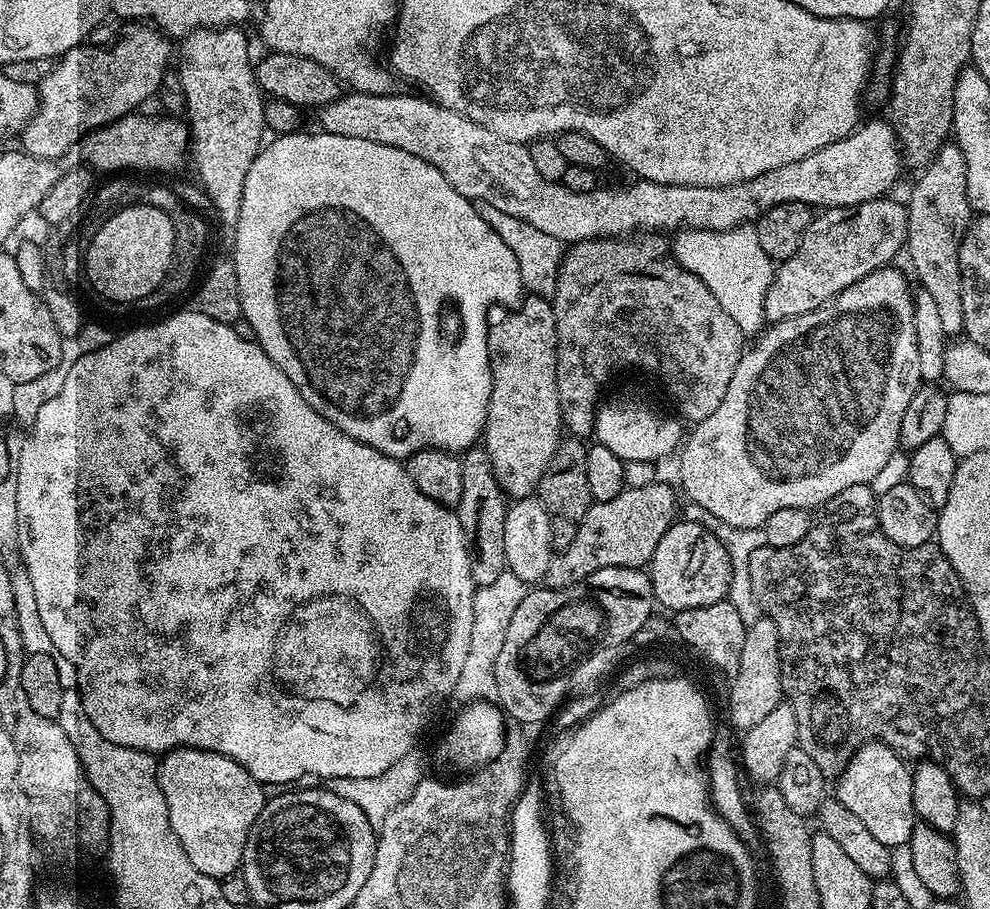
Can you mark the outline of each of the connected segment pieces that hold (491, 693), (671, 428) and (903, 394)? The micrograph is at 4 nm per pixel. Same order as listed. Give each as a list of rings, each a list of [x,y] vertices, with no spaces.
[[[504,571],[486,587],[477,589],[474,598],[474,623],[470,636],[469,653],[466,654],[462,672],[455,683],[453,699],[459,703],[471,703],[473,700],[493,699],[495,697],[494,666],[497,665],[502,642],[506,638],[510,618],[518,608],[519,602],[525,597],[528,586],[524,580],[518,578],[513,572]]]
[[[636,400],[604,402],[596,410],[594,436],[602,446],[606,446],[606,450],[614,450],[620,460],[660,462],[663,456],[670,455],[672,451],[673,455],[681,447],[686,432],[686,428],[683,428],[685,425],[675,415],[672,416],[663,416]]]
[[[889,266],[879,268],[866,278],[854,282],[854,286],[842,290],[842,294],[838,294],[830,303],[824,304],[818,310],[810,310],[810,314],[787,316],[784,320],[775,321],[755,341],[757,344],[753,348],[751,345],[745,351],[744,357],[738,362],[734,378],[730,378],[730,386],[726,386],[726,398],[722,398],[722,406],[718,406],[718,410],[714,410],[710,418],[695,425],[693,428],[696,429],[693,432],[691,429],[687,433],[679,449],[681,484],[679,487],[682,492],[684,487],[685,494],[689,496],[687,499],[705,510],[710,510],[714,518],[732,527],[763,528],[766,518],[770,518],[770,514],[774,514],[774,510],[779,508],[798,506],[816,510],[830,498],[834,498],[834,494],[842,494],[842,490],[850,486],[871,485],[874,474],[878,474],[878,470],[882,470],[882,466],[886,466],[886,462],[890,462],[890,458],[897,452],[902,414],[922,383],[918,370],[918,334],[914,334],[913,295],[913,289],[911,287],[908,289],[907,278],[896,269],[896,266]]]

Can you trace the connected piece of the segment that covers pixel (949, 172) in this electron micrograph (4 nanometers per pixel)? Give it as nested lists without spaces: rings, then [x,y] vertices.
[[[946,142],[938,150],[938,154],[934,154],[934,158],[917,176],[920,177],[917,178],[916,185],[913,186],[908,200],[906,199],[908,209],[906,257],[908,256],[913,270],[916,271],[917,281],[915,280],[915,283],[919,287],[925,288],[934,298],[945,337],[956,338],[964,331],[962,274],[958,270],[958,250],[964,232],[968,229],[968,225],[974,216],[972,208],[968,205],[968,195],[966,194],[966,158],[955,142]]]

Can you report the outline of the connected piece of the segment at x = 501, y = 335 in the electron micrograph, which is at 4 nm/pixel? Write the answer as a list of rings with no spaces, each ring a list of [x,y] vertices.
[[[528,294],[511,310],[504,306],[489,308],[488,355],[492,366],[492,389],[488,417],[484,419],[482,447],[488,456],[494,478],[499,482],[505,496],[530,496],[539,489],[540,479],[548,471],[548,464],[562,443],[562,421],[556,381],[556,323],[551,299]]]

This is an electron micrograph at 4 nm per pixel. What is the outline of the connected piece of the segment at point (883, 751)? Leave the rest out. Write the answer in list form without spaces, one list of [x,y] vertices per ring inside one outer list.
[[[869,742],[863,744],[852,755],[848,765],[844,767],[843,772],[835,781],[835,784],[837,783],[836,792],[834,792],[835,799],[840,800],[842,806],[846,806],[846,810],[851,810],[870,830],[870,834],[874,834],[874,838],[878,838],[878,842],[882,842],[882,846],[886,846],[890,850],[907,844],[910,834],[915,830],[918,823],[914,802],[912,801],[913,769],[911,767],[907,768],[907,766],[909,767],[905,757],[897,754],[889,744]]]

